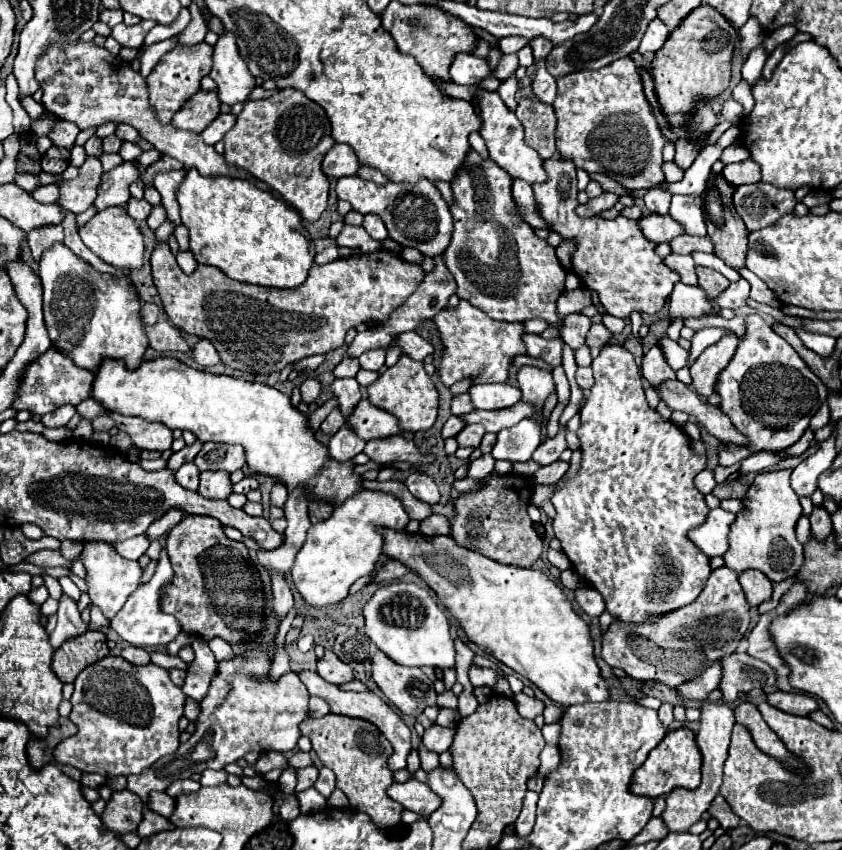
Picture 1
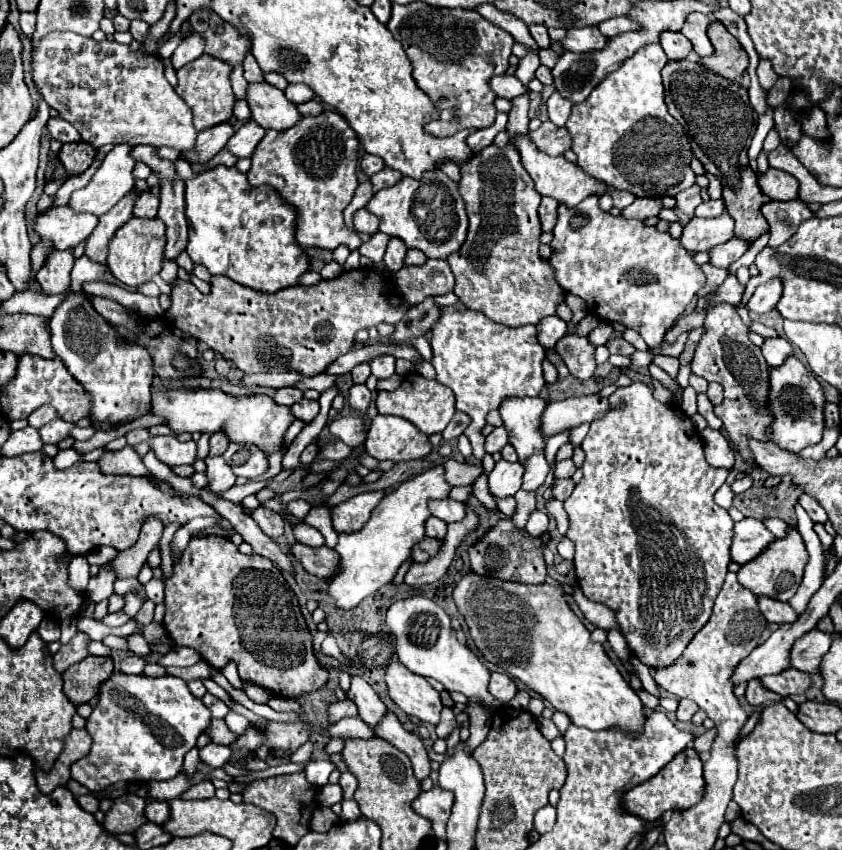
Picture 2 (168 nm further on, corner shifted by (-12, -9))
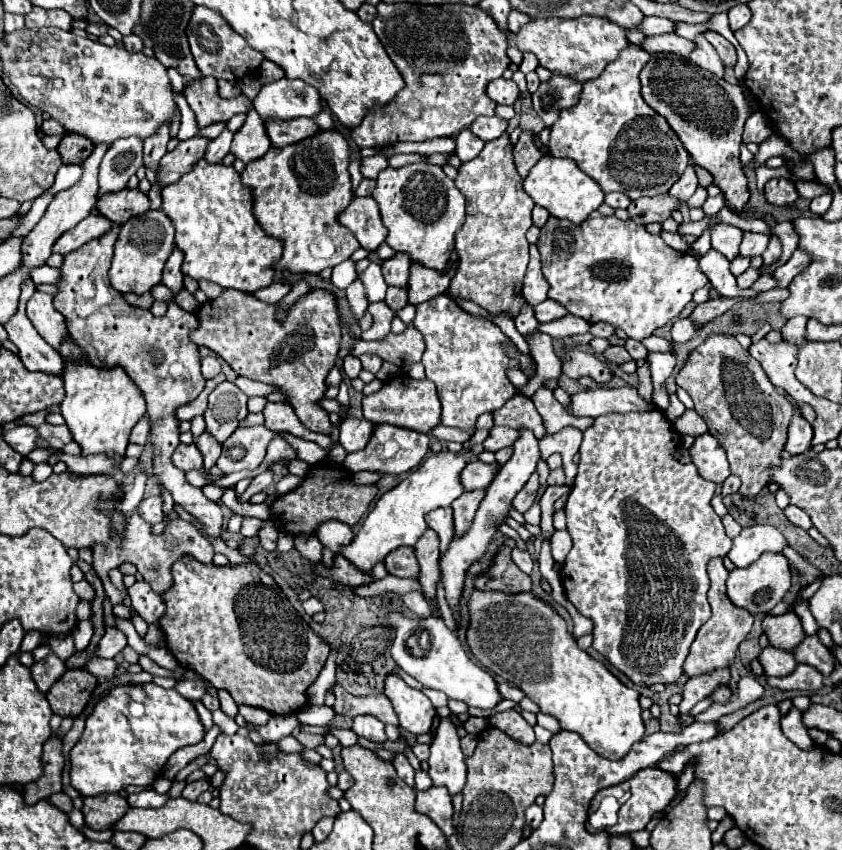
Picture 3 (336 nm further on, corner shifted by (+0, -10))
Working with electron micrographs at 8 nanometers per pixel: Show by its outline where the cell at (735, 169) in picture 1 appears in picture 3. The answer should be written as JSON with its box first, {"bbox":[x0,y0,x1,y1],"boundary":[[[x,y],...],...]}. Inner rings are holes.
{"bbox":[764,179,798,205],"boundary":[[[770,179],[764,187],[764,195],[766,201],[772,205],[790,205],[798,199],[798,191],[788,179]]]}

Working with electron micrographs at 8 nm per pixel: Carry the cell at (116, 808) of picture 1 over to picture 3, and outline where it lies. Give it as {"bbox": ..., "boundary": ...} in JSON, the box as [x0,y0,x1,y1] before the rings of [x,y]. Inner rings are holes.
{"bbox":[84,793,128,831],"boundary":[[[102,793],[94,797],[84,797],[84,819],[90,829],[104,831],[110,829],[128,811],[128,801],[118,793]]]}

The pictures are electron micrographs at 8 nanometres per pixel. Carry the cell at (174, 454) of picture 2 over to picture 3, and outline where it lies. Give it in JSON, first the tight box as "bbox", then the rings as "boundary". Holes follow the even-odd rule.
{"bbox":[172,443,202,471],"boundary":[[[180,443],[176,451],[172,453],[172,463],[182,469],[182,471],[192,471],[192,469],[202,469],[202,453],[194,443],[184,445]]]}

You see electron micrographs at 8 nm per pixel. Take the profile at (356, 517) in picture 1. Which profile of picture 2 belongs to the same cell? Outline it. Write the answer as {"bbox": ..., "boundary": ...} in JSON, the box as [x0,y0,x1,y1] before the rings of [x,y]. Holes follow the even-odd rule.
{"bbox":[328,464,452,610],"boundary":[[[436,464],[386,494],[360,532],[340,534],[336,552],[342,556],[342,562],[336,576],[328,582],[328,594],[336,600],[336,606],[350,610],[358,606],[362,598],[394,580],[398,568],[410,558],[412,546],[424,538],[424,524],[430,518],[428,500],[444,500],[450,496],[450,490],[452,486],[444,478],[444,466]]]}

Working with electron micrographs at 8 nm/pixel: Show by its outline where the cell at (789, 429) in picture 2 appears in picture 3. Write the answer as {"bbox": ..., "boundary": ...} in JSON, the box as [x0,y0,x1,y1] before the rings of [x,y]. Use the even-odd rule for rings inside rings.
{"bbox":[784,393,812,455],"boundary":[[[784,393],[784,397],[786,397],[786,399],[792,403],[792,407],[794,407],[794,415],[792,415],[792,421],[790,421],[790,427],[788,427],[788,439],[786,439],[784,451],[790,453],[790,455],[800,455],[800,453],[804,453],[804,451],[810,449],[812,425],[800,415],[798,403],[796,403],[788,393]]]}

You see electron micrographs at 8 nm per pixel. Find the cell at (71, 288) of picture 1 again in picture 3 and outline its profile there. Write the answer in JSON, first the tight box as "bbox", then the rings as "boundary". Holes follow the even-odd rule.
{"bbox":[60,335,146,455],"boundary":[[[70,335],[60,345],[60,355],[64,361],[64,391],[66,397],[60,403],[60,411],[66,419],[66,425],[72,431],[74,441],[82,447],[82,455],[92,453],[108,453],[108,455],[124,455],[128,445],[128,435],[132,427],[144,417],[146,403],[138,387],[134,387],[122,367],[96,367],[90,363],[82,349],[74,343]]]}

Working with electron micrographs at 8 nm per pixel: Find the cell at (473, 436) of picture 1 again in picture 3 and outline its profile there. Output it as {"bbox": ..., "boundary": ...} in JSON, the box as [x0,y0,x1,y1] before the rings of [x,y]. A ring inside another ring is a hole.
{"bbox":[482,427,518,451],"boundary":[[[492,427],[490,435],[486,437],[486,441],[482,443],[486,451],[498,451],[502,447],[510,447],[514,443],[514,439],[518,437],[516,429],[508,429],[508,427]]]}

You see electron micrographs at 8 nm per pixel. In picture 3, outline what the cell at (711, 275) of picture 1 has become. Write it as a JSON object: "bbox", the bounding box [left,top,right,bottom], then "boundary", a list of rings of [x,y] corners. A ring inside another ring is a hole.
{"bbox":[676,333,794,495],"boundary":[[[714,333],[696,347],[676,375],[676,383],[688,391],[696,413],[706,421],[708,433],[718,439],[728,455],[730,471],[742,479],[740,495],[758,495],[770,483],[768,467],[778,465],[786,443],[786,427],[794,413],[782,391],[768,379],[756,359],[750,357],[734,335]]]}

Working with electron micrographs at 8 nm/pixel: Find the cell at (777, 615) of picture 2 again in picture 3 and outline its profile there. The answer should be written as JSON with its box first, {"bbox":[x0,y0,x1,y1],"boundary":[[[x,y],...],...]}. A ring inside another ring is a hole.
{"bbox":[762,611,804,651],"boundary":[[[788,611],[788,613],[782,613],[782,615],[766,613],[764,621],[762,621],[762,629],[768,635],[770,645],[782,647],[786,651],[796,647],[802,641],[802,635],[804,635],[800,617],[794,611]]]}

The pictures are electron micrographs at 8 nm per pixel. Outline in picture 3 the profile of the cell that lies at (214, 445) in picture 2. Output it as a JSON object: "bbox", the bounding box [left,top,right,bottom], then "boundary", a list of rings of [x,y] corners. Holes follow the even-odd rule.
{"bbox":[204,381,248,443],"boundary":[[[230,381],[220,383],[210,393],[204,419],[206,419],[206,431],[218,443],[224,443],[234,433],[238,423],[248,415],[246,401],[248,397]]]}

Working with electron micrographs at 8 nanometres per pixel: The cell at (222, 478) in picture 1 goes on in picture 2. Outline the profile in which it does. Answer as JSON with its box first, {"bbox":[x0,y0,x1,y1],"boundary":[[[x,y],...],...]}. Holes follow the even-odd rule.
{"bbox":[206,456,236,494],"boundary":[[[208,456],[206,460],[206,474],[210,478],[210,490],[216,494],[222,494],[226,490],[230,490],[236,482],[236,474],[230,470],[230,466],[226,464],[226,460],[222,456]]]}

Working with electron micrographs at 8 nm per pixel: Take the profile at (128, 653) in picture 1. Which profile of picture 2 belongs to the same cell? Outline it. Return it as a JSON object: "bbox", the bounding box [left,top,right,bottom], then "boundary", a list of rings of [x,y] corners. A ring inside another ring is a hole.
{"bbox":[120,656,146,674],"boundary":[[[128,656],[128,658],[122,660],[120,668],[122,668],[124,674],[142,674],[144,664],[146,664],[144,658],[140,658],[140,656]]]}

